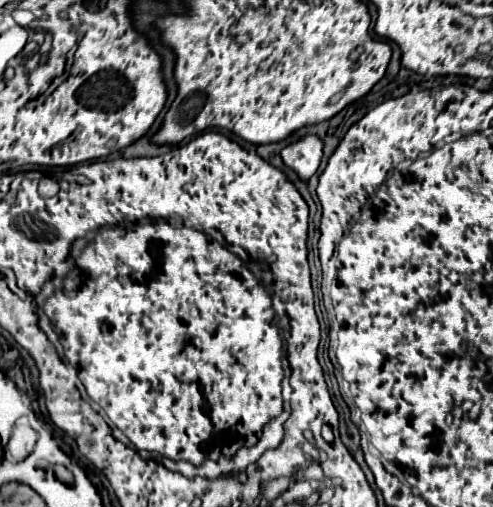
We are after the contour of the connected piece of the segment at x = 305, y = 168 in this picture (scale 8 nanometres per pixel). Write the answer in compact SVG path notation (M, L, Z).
M304 137L296 143L290 143L282 149L282 161L292 169L302 181L308 181L322 159L322 141L318 137Z

